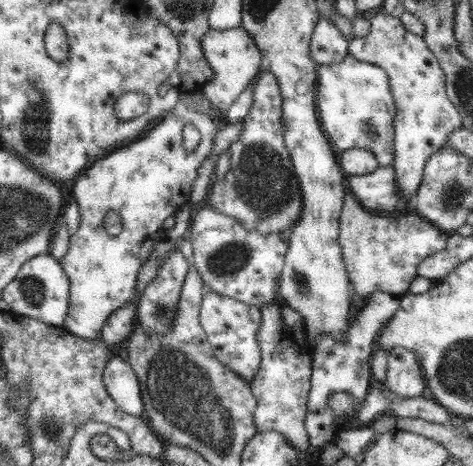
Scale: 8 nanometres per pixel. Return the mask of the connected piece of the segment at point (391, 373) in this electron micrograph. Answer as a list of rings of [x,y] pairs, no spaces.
[[[400,346],[389,348],[386,386],[396,398],[421,397],[426,381],[413,351]]]

